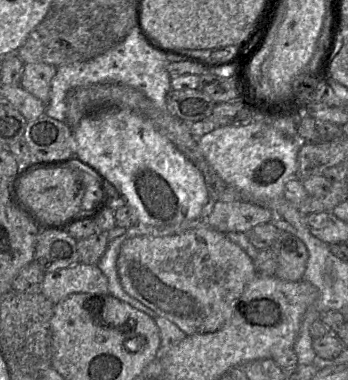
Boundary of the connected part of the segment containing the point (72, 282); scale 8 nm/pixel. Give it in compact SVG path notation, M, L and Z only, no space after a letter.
M77 263L45 273L41 293L53 304L76 293L105 296L109 294L108 279L97 265Z

